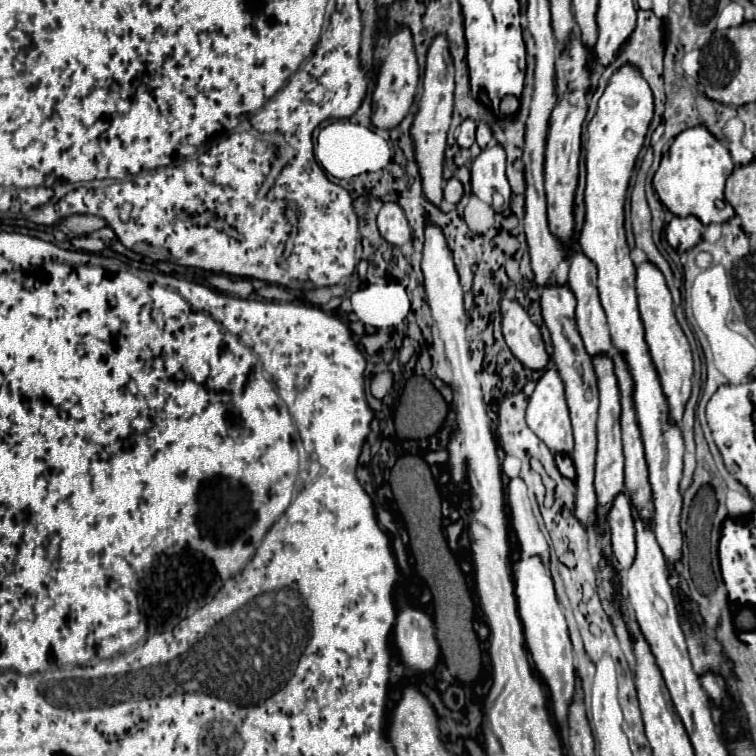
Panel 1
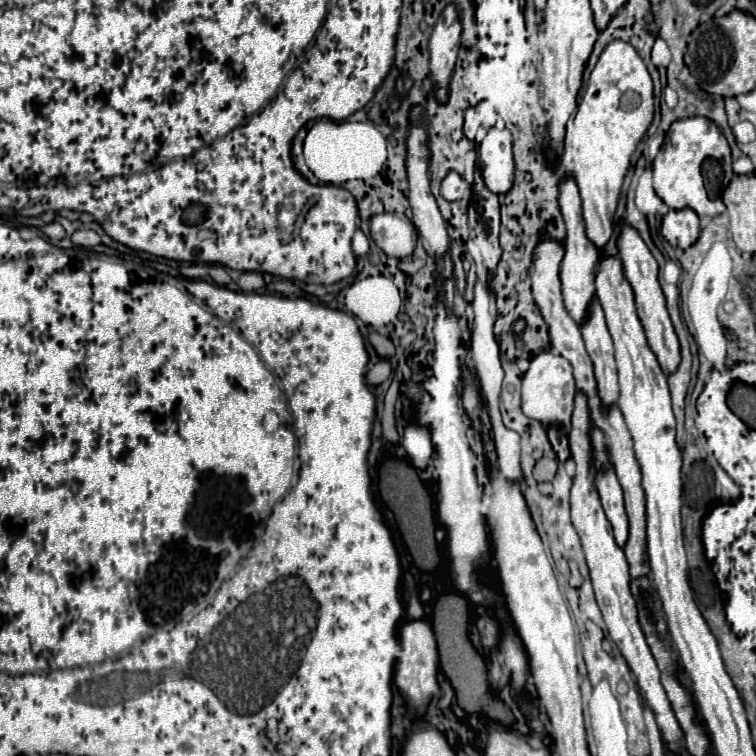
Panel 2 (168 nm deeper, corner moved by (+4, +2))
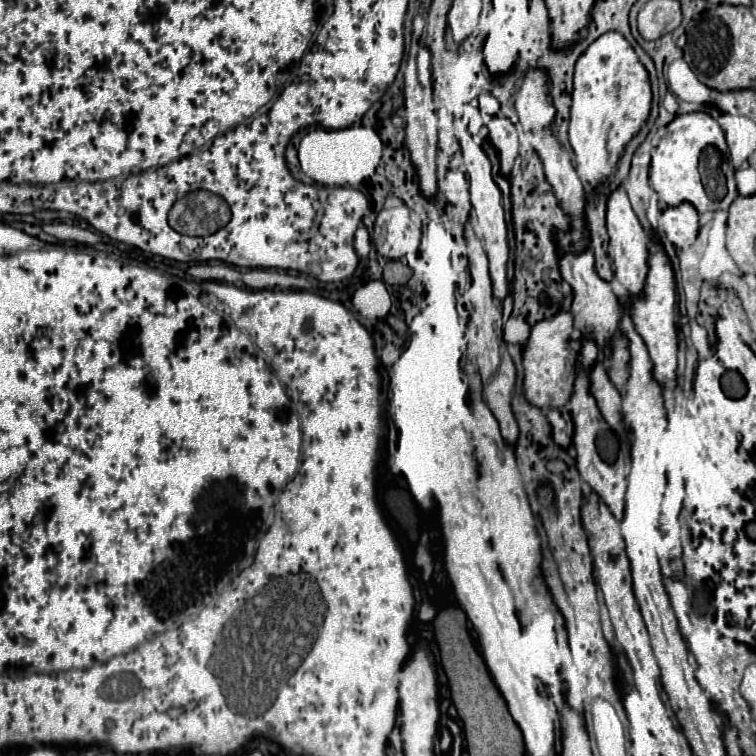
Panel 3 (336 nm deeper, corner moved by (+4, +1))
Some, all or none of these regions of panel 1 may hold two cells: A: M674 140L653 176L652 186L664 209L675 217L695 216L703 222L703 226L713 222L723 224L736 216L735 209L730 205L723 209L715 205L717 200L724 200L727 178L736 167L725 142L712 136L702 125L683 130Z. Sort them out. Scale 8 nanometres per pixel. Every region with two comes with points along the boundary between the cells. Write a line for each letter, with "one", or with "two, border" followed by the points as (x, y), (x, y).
A: one

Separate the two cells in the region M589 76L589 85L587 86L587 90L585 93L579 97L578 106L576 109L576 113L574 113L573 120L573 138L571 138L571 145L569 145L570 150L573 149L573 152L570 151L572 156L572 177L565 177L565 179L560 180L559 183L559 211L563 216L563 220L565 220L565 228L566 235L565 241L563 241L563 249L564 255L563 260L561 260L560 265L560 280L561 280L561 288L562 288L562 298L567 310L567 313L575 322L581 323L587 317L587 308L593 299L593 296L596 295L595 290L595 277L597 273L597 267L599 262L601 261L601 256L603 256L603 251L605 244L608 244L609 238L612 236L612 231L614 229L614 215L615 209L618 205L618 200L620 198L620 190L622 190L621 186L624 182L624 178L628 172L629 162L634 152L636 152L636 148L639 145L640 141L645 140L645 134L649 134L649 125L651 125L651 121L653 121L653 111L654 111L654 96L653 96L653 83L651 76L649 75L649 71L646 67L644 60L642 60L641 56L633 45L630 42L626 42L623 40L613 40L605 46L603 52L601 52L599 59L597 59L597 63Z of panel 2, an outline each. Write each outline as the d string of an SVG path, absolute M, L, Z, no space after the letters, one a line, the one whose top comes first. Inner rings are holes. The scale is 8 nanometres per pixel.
M613 40L605 46L589 76L589 85L579 97L569 145L572 177L582 201L586 235L598 251L604 251L614 229L615 209L629 162L653 121L653 83L644 60L630 42Z
M565 177L560 180L558 200L559 211L565 220L566 228L565 241L562 243L564 255L560 265L562 298L569 316L575 322L581 323L587 317L587 308L593 296L596 295L594 281L603 252L598 251L598 248L594 247L593 242L586 235L580 191L574 177Z

